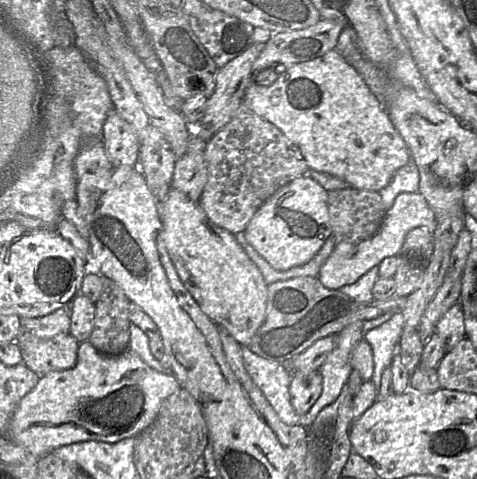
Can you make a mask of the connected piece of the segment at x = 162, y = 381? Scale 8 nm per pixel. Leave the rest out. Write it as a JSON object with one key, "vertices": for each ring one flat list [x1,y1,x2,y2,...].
{"vertices":[[84,341,78,346,77,361,73,368,41,376,37,385,22,398,8,424,5,437,37,458,74,443,116,443,126,438,135,438,152,424,162,402,180,388,173,375,152,369,130,349,118,356,106,356,89,341]]}

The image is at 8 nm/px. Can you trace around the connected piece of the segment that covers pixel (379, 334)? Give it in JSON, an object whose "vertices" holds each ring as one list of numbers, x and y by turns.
{"vertices":[[397,313,385,323,364,334,364,338,371,346,373,353,374,371,371,381,378,391,384,370,391,365,395,354,399,353,403,323,403,315]]}

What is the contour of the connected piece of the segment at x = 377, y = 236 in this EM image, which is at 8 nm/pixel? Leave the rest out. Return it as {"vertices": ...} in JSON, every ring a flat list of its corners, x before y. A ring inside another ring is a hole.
{"vertices":[[420,192,400,193,395,198,393,205,385,211,381,226,372,237,358,245,345,242,335,245,330,256,320,268,317,276,319,281,329,289,339,289,353,284,384,258,399,255,407,233,416,227,427,228,433,233,436,228,436,216]]}

